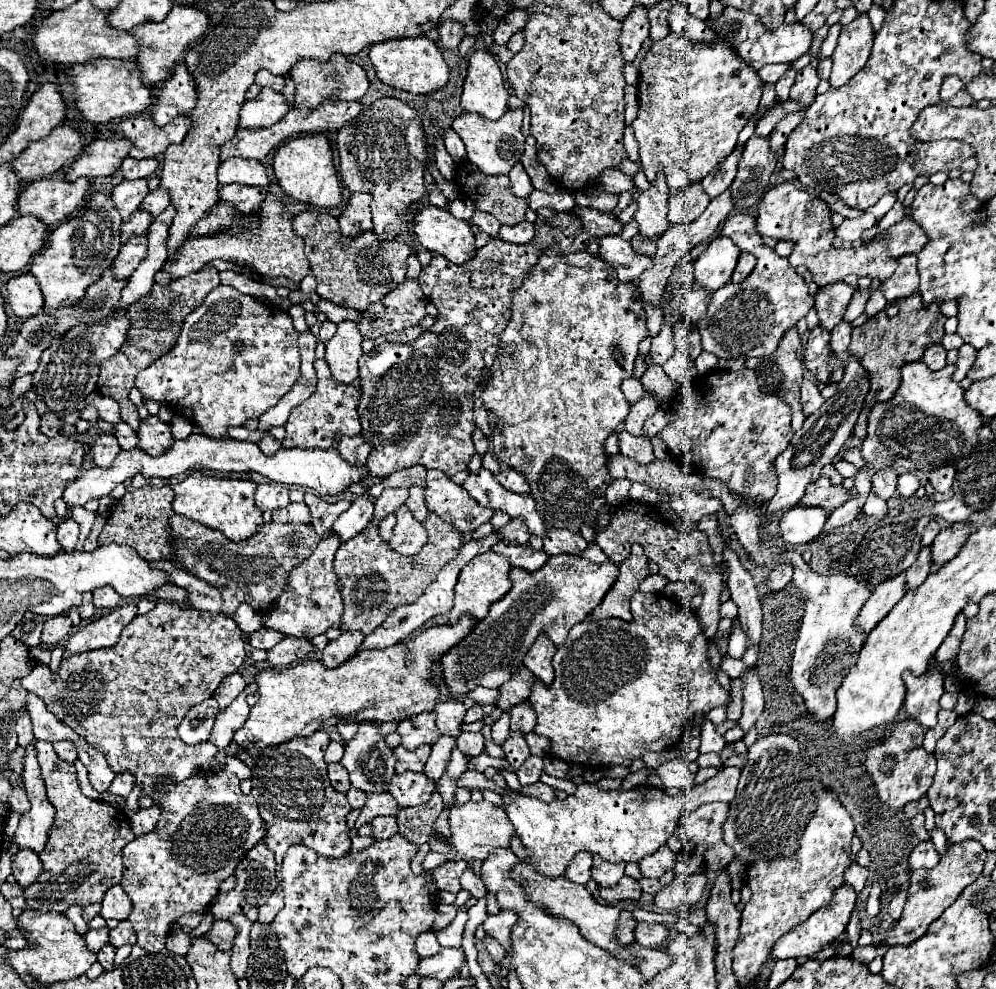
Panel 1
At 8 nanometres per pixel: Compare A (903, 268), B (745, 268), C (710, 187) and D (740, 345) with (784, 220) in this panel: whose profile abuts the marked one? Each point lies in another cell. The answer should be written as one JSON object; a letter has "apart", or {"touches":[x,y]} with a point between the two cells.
{"A":{"touches":[892,273]},"B":"apart","C":"apart","D":{"touches":[756,227]}}

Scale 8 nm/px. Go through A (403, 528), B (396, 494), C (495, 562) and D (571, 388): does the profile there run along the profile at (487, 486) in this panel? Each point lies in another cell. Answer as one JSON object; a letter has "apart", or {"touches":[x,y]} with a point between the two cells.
{"A":"apart","B":"apart","C":"apart","D":{"touches":[536,507]}}

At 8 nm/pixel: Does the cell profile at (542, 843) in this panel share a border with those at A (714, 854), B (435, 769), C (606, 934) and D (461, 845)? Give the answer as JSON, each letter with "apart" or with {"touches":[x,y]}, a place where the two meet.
{"A":{"touches":[676,825]},"B":"apart","C":{"touches":[543,874]},"D":{"touches":[510,820]}}

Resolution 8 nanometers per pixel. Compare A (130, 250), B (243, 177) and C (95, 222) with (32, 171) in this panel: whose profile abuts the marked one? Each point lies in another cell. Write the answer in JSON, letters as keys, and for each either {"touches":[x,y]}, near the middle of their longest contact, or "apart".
{"A":"apart","B":"apart","C":"apart"}

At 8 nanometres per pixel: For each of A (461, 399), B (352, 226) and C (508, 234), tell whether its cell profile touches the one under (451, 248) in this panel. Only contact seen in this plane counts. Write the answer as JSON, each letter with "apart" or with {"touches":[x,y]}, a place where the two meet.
{"A":{"touches":[450,260]},"B":"apart","C":"apart"}

